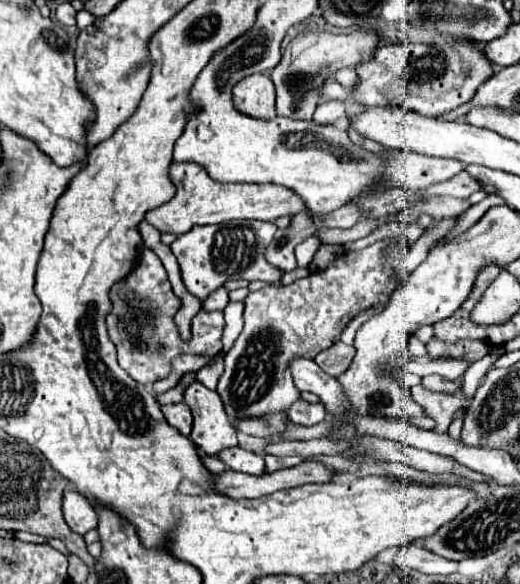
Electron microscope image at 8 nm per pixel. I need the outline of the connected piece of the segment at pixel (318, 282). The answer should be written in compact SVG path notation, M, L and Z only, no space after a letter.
M379 240L363 250L341 254L323 272L313 272L289 286L265 286L247 294L243 310L245 326L233 348L225 354L225 372L221 356L197 372L201 384L211 390L217 386L225 412L233 422L281 414L285 418L285 430L279 434L279 440L311 440L329 434L331 424L327 420L315 426L301 426L287 418L291 404L299 400L299 390L291 380L287 362L295 356L315 358L333 344L357 312L379 302L387 304L397 288L397 278L391 266L393 258L389 258L389 264L383 262L385 246L387 242Z

